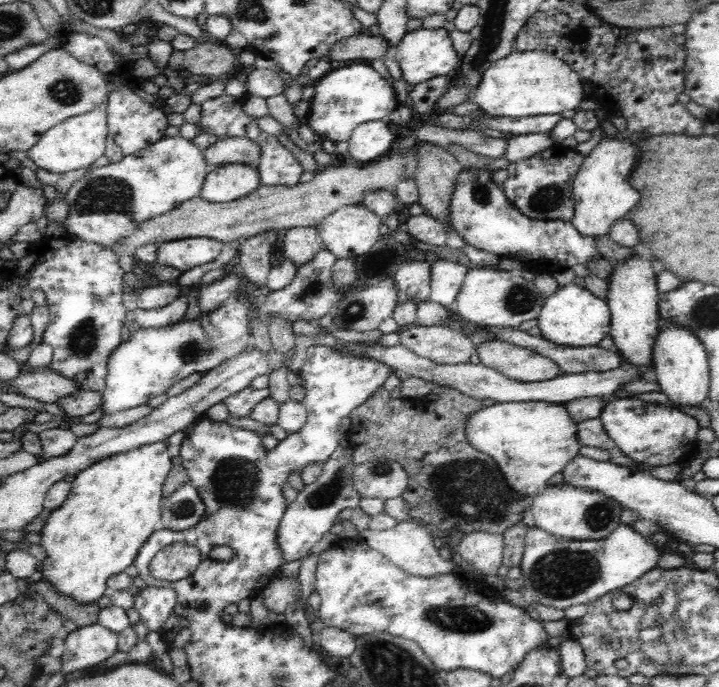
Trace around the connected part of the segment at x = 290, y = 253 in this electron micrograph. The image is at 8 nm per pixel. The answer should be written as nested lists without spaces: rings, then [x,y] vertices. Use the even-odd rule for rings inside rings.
[[[314,227],[288,228],[282,240],[282,253],[296,265],[296,268],[310,260],[322,247],[322,239]]]

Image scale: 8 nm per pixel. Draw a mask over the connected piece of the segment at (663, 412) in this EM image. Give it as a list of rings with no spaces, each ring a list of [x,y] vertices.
[[[618,397],[603,404],[603,412],[600,412],[599,417],[613,443],[624,455],[640,465],[664,467],[690,460],[699,452],[696,437],[701,427],[698,420],[675,406],[633,397]]]

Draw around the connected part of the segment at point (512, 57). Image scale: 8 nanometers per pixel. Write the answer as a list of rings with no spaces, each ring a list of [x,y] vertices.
[[[512,51],[495,60],[481,76],[472,102],[486,114],[504,118],[524,118],[543,114],[560,114],[578,109],[584,99],[583,81],[566,62],[544,51]]]

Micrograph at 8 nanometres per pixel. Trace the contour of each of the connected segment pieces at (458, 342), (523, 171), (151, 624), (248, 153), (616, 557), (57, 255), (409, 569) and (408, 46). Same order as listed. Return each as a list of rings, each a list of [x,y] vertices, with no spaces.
[[[442,325],[407,326],[398,333],[404,348],[438,364],[467,363],[475,350],[475,344],[467,336]]]
[[[558,143],[526,160],[509,163],[508,178],[502,184],[504,195],[518,211],[534,220],[571,221],[574,216],[573,180],[584,157],[576,148],[569,149]]]
[[[146,586],[134,596],[134,609],[140,615],[140,622],[149,630],[160,631],[164,622],[172,614],[177,603],[176,590]]]
[[[248,138],[218,139],[203,150],[204,161],[212,169],[224,163],[240,163],[258,166],[260,164],[260,147]]]
[[[624,524],[602,540],[564,539],[532,527],[525,536],[525,550],[519,565],[523,575],[520,584],[526,599],[566,609],[574,604],[588,604],[637,580],[657,566],[660,554],[660,548],[647,537]]]
[[[74,238],[62,248],[42,246],[42,241],[31,243],[24,257],[15,261],[16,274],[12,277],[19,285],[30,290],[42,290],[46,294],[49,306],[48,326],[44,328],[42,342],[53,348],[52,371],[66,378],[80,382],[81,388],[89,391],[102,392],[107,375],[108,356],[119,348],[122,343],[122,326],[124,326],[126,307],[122,306],[124,288],[124,269],[119,263],[119,256],[102,245]]]
[[[400,521],[394,528],[383,531],[366,529],[358,533],[358,538],[364,540],[370,548],[382,553],[395,566],[411,576],[429,578],[453,573],[452,560],[440,557],[439,550],[432,541],[434,535],[420,522]]]
[[[420,28],[408,32],[404,38],[394,47],[391,56],[398,61],[402,70],[402,79],[407,84],[416,85],[435,76],[452,76],[459,68],[461,56],[453,47],[453,42],[448,30],[444,28],[428,29]]]

